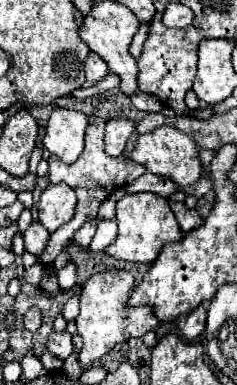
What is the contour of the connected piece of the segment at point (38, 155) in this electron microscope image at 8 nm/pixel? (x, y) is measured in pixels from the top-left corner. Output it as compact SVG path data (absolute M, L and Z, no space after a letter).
M40 125L40 129L38 129L38 136L36 139L36 147L32 152L29 162L29 171L34 174L36 174L38 163L42 159L42 140L44 138L44 133L46 133L46 125Z

